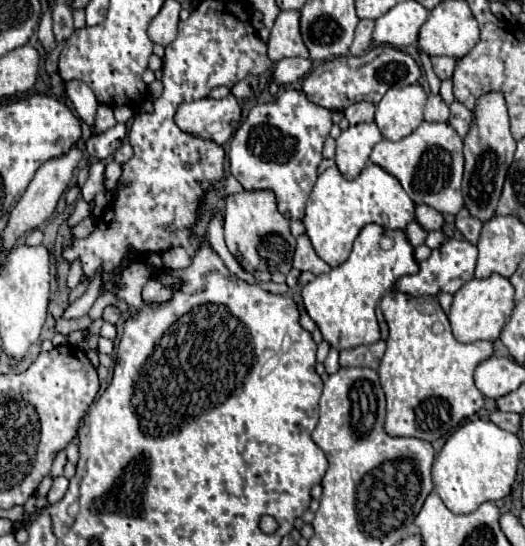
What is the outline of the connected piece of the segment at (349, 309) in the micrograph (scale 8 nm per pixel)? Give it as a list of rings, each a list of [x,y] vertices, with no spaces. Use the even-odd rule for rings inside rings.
[[[365,225],[359,233],[359,237],[353,243],[353,251],[349,255],[349,259],[345,263],[341,263],[339,267],[331,269],[329,273],[317,275],[315,281],[307,283],[301,291],[303,297],[303,305],[309,313],[309,317],[319,325],[323,337],[329,341],[329,345],[333,345],[335,349],[343,351],[343,349],[351,349],[357,345],[367,345],[367,343],[375,343],[379,341],[379,323],[375,317],[375,307],[379,303],[379,299],[385,295],[387,289],[391,289],[399,277],[403,275],[415,275],[419,271],[419,263],[415,261],[415,247],[409,243],[405,231],[397,229],[397,231],[387,231],[381,225]],[[389,233],[389,237],[395,239],[395,245],[391,249],[381,249],[379,241],[381,237],[385,237]]]

